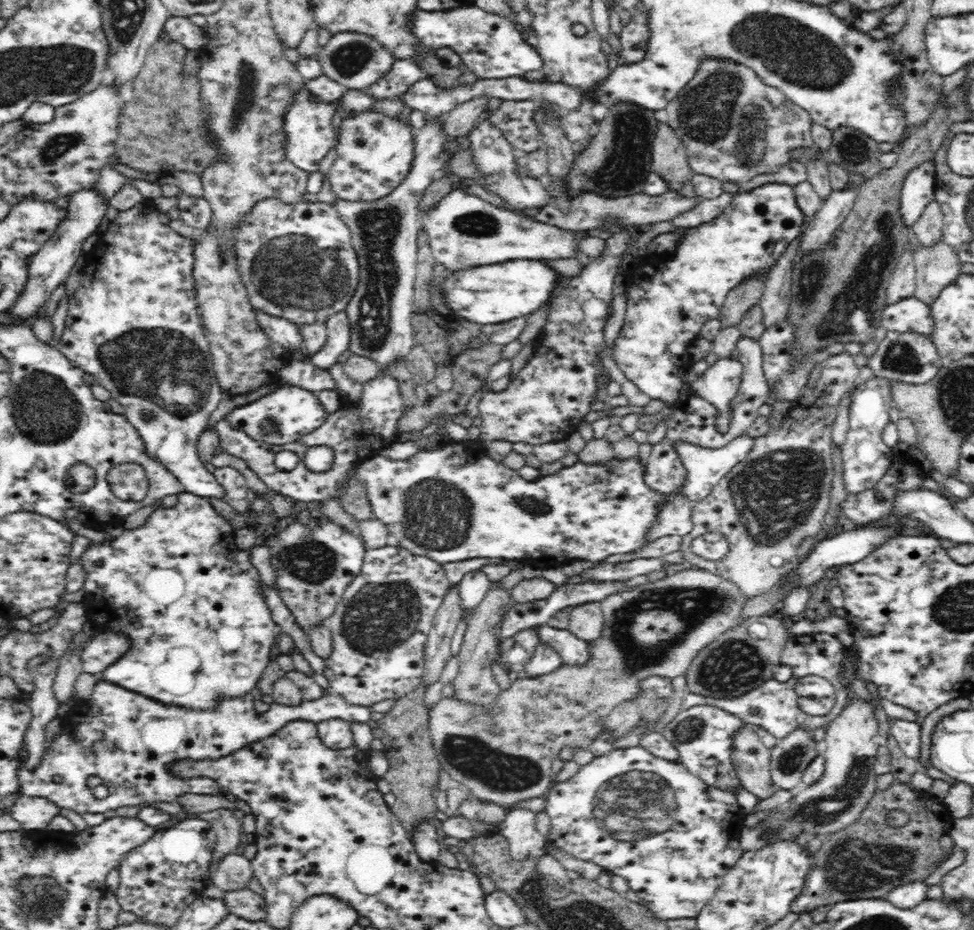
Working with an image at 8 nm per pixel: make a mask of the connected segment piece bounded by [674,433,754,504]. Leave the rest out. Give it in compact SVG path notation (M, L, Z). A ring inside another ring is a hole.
M747 433L737 436L726 446L715 449L696 446L689 442L676 442L674 449L676 449L677 455L684 464L684 467L686 467L686 480L684 480L682 488L680 488L680 493L682 493L684 497L688 497L692 504L704 500L714 486L720 482L721 478L724 478L734 466L745 461L753 446L754 438L747 435Z

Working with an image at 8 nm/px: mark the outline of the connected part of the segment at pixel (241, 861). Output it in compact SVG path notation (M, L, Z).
M230 852L222 856L216 864L209 864L208 878L224 892L242 890L248 886L253 876L251 860L244 855Z

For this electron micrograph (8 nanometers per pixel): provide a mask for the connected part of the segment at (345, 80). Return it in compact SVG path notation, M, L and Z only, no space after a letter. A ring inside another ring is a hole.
M352 32L330 35L327 43L320 47L320 52L316 57L323 74L328 78L342 84L346 90L362 91L382 78L382 75L392 68L396 60L380 42L374 40L371 36Z

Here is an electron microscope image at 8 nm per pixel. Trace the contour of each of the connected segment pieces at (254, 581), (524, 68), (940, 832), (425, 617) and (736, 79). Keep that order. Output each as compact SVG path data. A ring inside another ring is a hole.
M181 492L177 494L178 502L175 506L166 508L162 505L150 514L147 521L140 527L124 529L120 536L110 542L109 545L91 543L79 558L79 563L85 570L83 589L85 597L82 603L85 605L87 620L95 626L95 632L121 632L129 636L129 648L117 662L114 662L102 673L94 675L97 682L110 682L116 686L133 691L137 694L152 696L152 699L166 705L185 706L190 710L212 710L219 701L228 698L239 698L251 694L262 677L262 673L270 662L270 652L278 633L278 625L272 621L270 608L264 601L264 594L260 587L261 578L258 569L250 561L250 551L238 548L234 541L235 529L212 506L207 498L197 494Z
M473 4L445 11L414 10L408 18L408 27L424 46L436 50L448 47L456 51L478 79L501 79L524 76L530 70L541 70L542 57L535 47L526 43L525 33L509 17L486 12Z
M894 779L888 790L877 790L856 821L821 837L822 845L812 854L813 861L803 884L804 890L789 910L799 914L845 899L884 899L897 886L926 879L946 860L946 856L952 854L952 850L943 850L940 843L951 823L951 814L932 794L916 792L911 784ZM890 810L906 812L909 822L903 827L890 827L885 821Z
M383 546L382 548L367 549L364 554L364 561L361 571L353 578L352 582L347 586L345 593L342 594L342 600L336 605L335 611L323 622L323 625L328 627L332 633L332 654L325 661L324 676L328 679L330 687L328 693L331 695L340 696L345 702L358 706L372 706L384 700L398 700L405 697L406 694L414 692L415 689L422 683L422 673L424 673L424 652L426 652L425 644L428 640L429 632L431 631L434 617L438 608L440 608L444 596L452 586L448 582L446 572L442 564L434 559L412 554L405 547Z
M704 58L694 78L669 102L661 116L681 138L687 161L694 174L704 174L739 186L759 174L774 173L779 167L786 166L786 163L794 160L790 151L795 147L814 145L810 135L812 120L809 113L794 105L781 90L762 82L751 68L729 60Z

